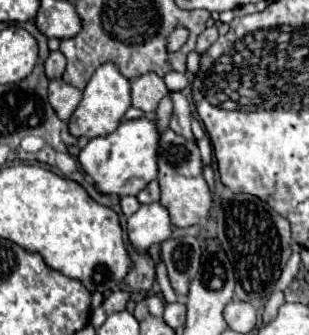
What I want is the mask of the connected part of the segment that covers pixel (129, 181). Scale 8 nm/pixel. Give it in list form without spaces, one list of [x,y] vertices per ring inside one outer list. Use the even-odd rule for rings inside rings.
[[[132,119],[122,121],[120,127],[104,137],[94,137],[88,145],[80,151],[78,161],[82,169],[94,179],[94,185],[104,195],[138,195],[152,179],[156,179],[158,165],[156,165],[156,149],[158,149],[158,129],[154,121]]]

